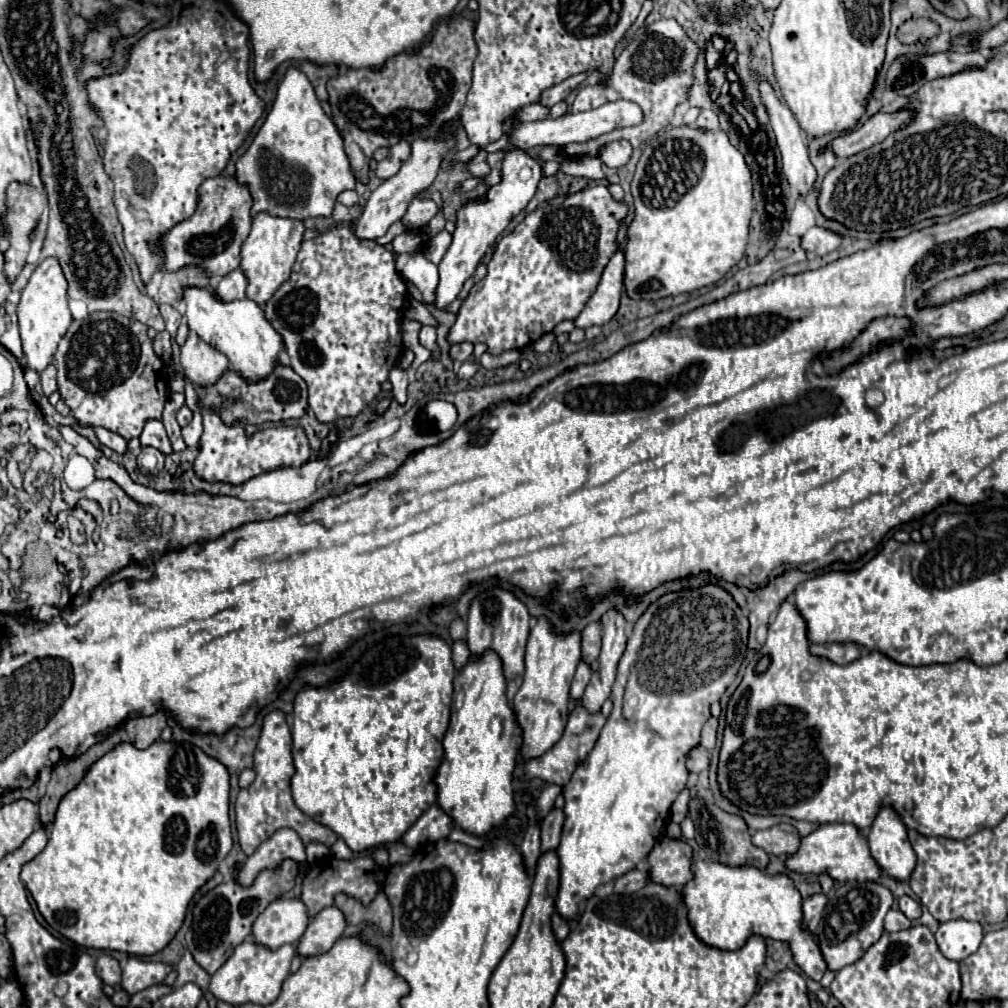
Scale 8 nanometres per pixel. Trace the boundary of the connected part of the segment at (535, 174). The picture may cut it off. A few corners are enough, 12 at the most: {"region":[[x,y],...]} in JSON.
{"region":[[514,147],[502,183],[458,211],[438,263],[444,311],[486,249],[530,203],[542,167]]}

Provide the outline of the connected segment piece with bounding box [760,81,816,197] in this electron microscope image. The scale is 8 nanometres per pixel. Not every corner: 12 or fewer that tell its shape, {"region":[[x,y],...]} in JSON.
{"region":[[760,83],[784,173],[806,197],[816,181],[806,139],[770,83]]}

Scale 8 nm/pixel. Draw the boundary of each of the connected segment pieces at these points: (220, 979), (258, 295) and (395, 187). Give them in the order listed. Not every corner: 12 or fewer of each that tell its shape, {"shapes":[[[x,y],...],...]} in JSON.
{"shapes":[[[246,939],[212,975],[210,993],[234,1007],[274,1003],[294,945]],[[254,217],[240,269],[264,305],[292,271],[304,223]],[[440,139],[412,143],[408,161],[370,195],[354,223],[374,241],[402,219],[410,201],[432,185],[454,147]]]}

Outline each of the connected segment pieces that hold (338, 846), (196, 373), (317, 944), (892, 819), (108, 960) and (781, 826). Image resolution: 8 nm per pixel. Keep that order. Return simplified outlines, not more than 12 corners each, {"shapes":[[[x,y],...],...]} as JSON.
{"shapes":[[[338,839],[330,849],[338,859],[352,859],[364,853],[352,853],[344,839]],[[190,333],[180,357],[194,385],[212,385],[230,361]],[[336,905],[312,917],[298,943],[302,957],[326,953],[346,929]],[[892,807],[868,829],[870,853],[884,873],[908,879],[916,853]],[[110,955],[96,961],[98,977],[108,985],[120,983],[120,965]],[[788,823],[752,835],[768,855],[794,855],[798,831]]]}

